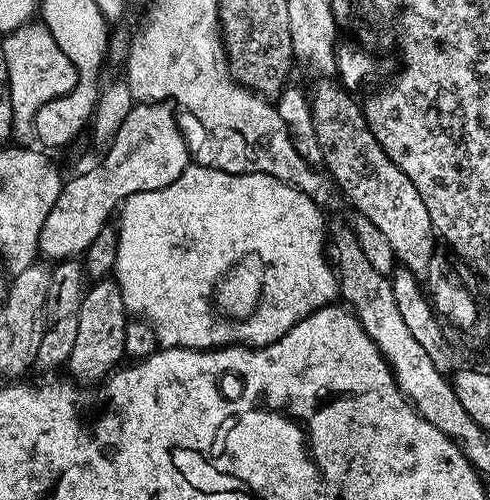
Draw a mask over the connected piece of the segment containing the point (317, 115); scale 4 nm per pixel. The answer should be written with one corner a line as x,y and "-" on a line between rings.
325,77
311,90
309,108
315,121
315,137
319,137
319,149
321,150
321,163
334,184
353,202
353,211
358,215
367,217
381,232
387,236
391,249
397,254
397,261
400,266
410,270
415,276
425,277
425,274
433,267
433,239
435,232
431,213
427,213
427,205
423,205
423,197
415,185
411,185
411,177
387,157
383,145
375,141
375,133
365,120
365,113
360,102
352,99
350,92
342,87
340,82

